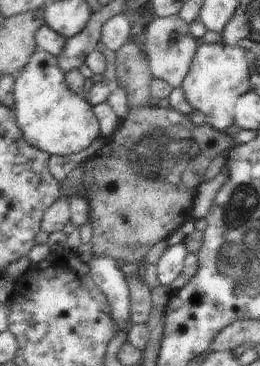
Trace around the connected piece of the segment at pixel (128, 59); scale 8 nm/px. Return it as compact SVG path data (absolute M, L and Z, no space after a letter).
M131 39L126 42L116 53L115 67L117 73L116 84L127 93L129 113L122 119L118 131L107 138L104 145L91 156L85 165L78 165L61 183L61 197L69 197L72 194L83 195L89 203L89 221L93 223L93 256L113 257L122 267L126 263L141 264L146 253L160 243L162 239L168 239L169 235L180 229L184 223L193 218L192 208L195 202L197 189L204 182L204 174L210 164L220 155L228 153L239 144L226 132L218 131L208 124L194 127L194 137L190 130L182 123L172 123L180 117L178 110L162 108L150 102L148 86L154 79L150 66L144 53Z

